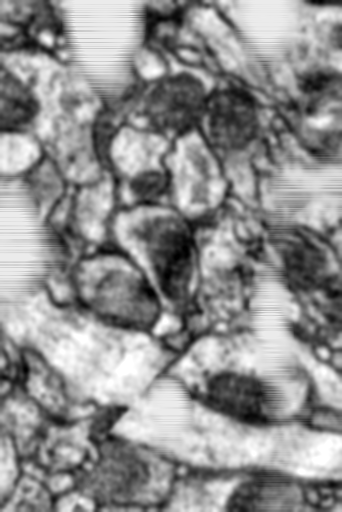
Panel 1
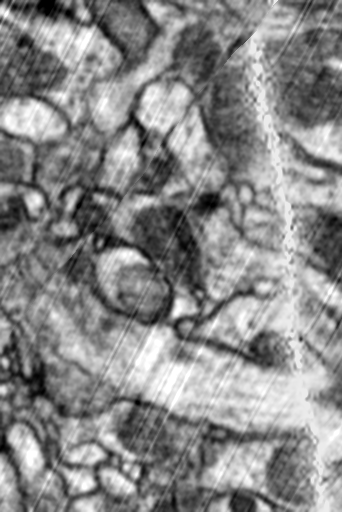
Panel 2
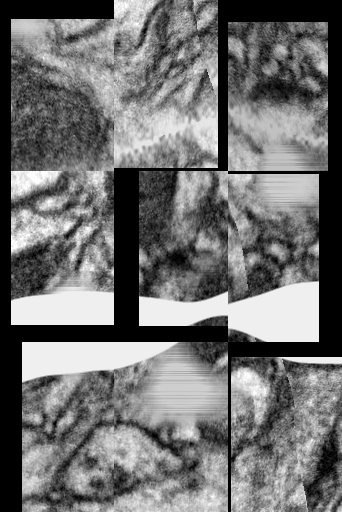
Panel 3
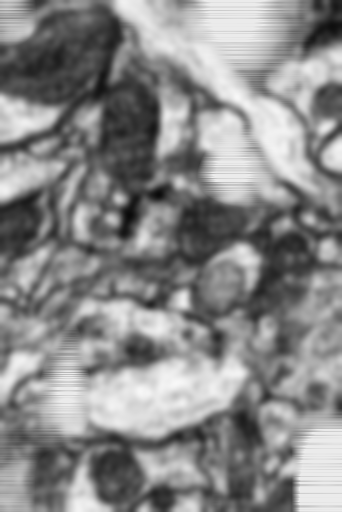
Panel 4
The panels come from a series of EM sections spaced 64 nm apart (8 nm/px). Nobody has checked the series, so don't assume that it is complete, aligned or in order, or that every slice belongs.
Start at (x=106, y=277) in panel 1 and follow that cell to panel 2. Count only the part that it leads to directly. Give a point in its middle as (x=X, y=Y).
(x=127, y=281)

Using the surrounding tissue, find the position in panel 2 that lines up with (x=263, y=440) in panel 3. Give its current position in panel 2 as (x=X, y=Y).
(x=110, y=313)

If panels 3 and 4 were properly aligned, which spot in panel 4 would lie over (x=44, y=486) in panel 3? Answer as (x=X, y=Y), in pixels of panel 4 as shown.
(x=49, y=362)

